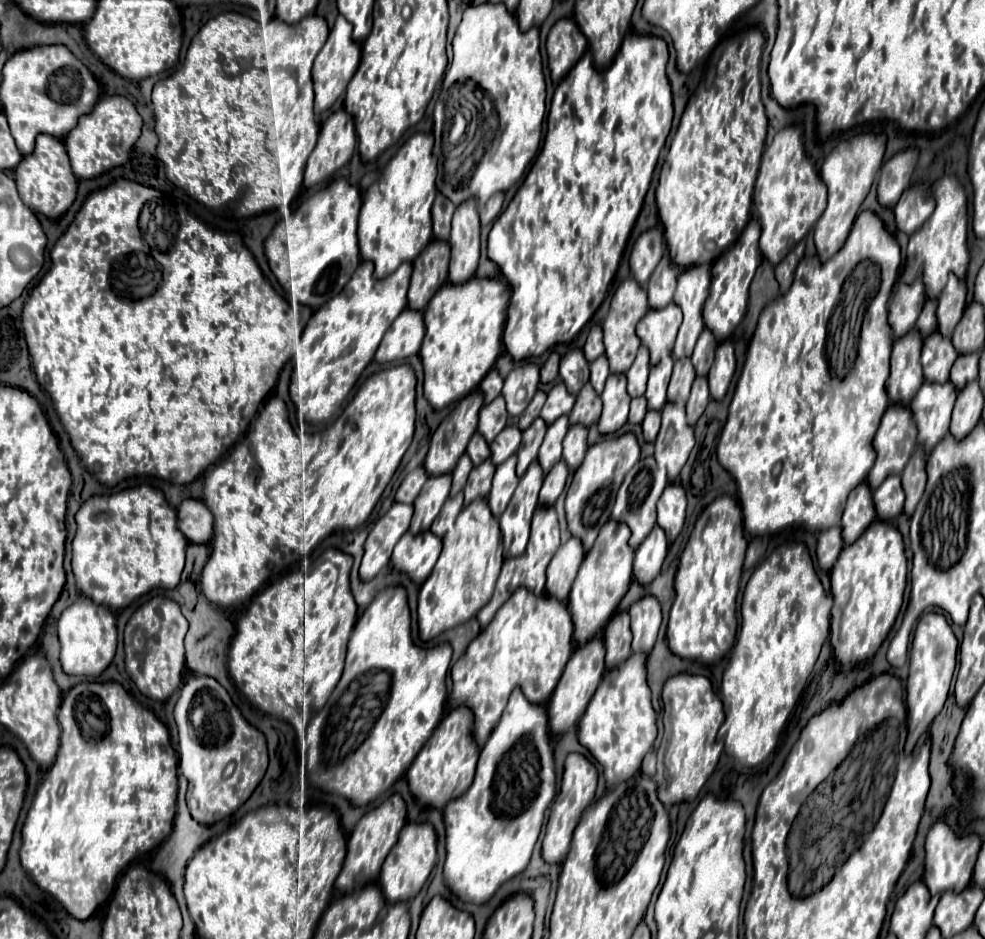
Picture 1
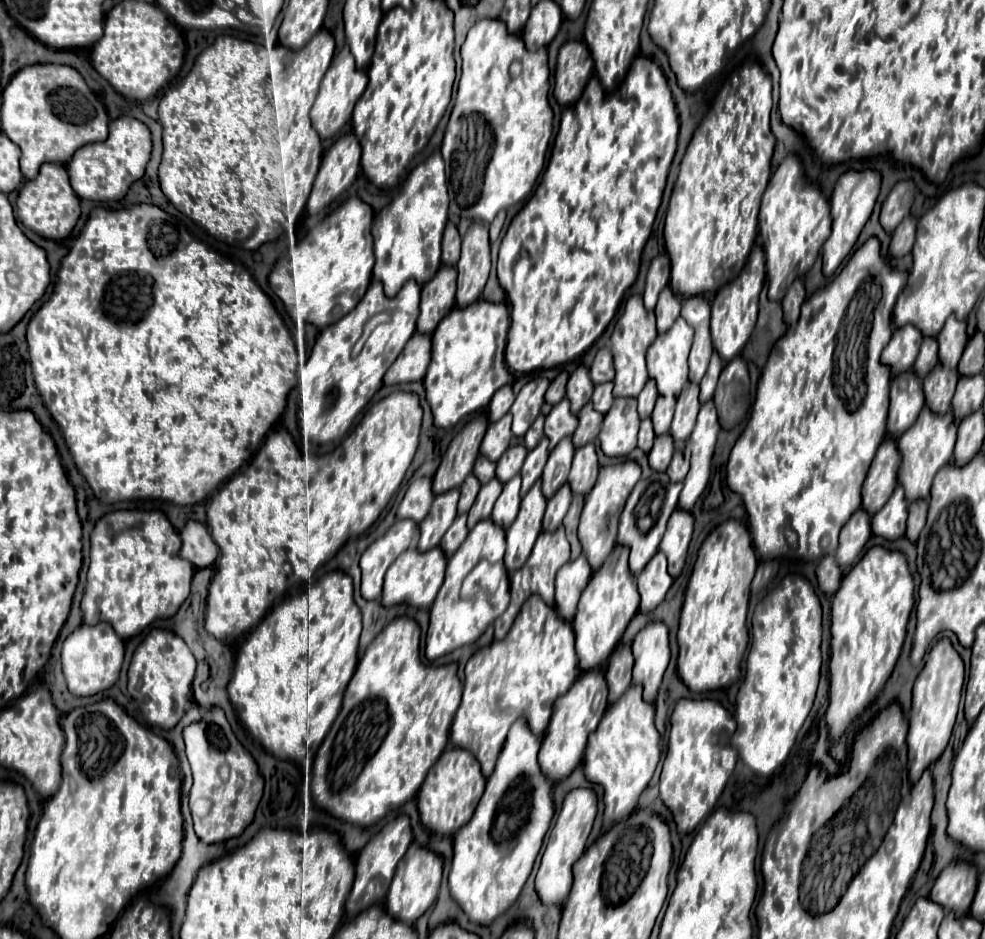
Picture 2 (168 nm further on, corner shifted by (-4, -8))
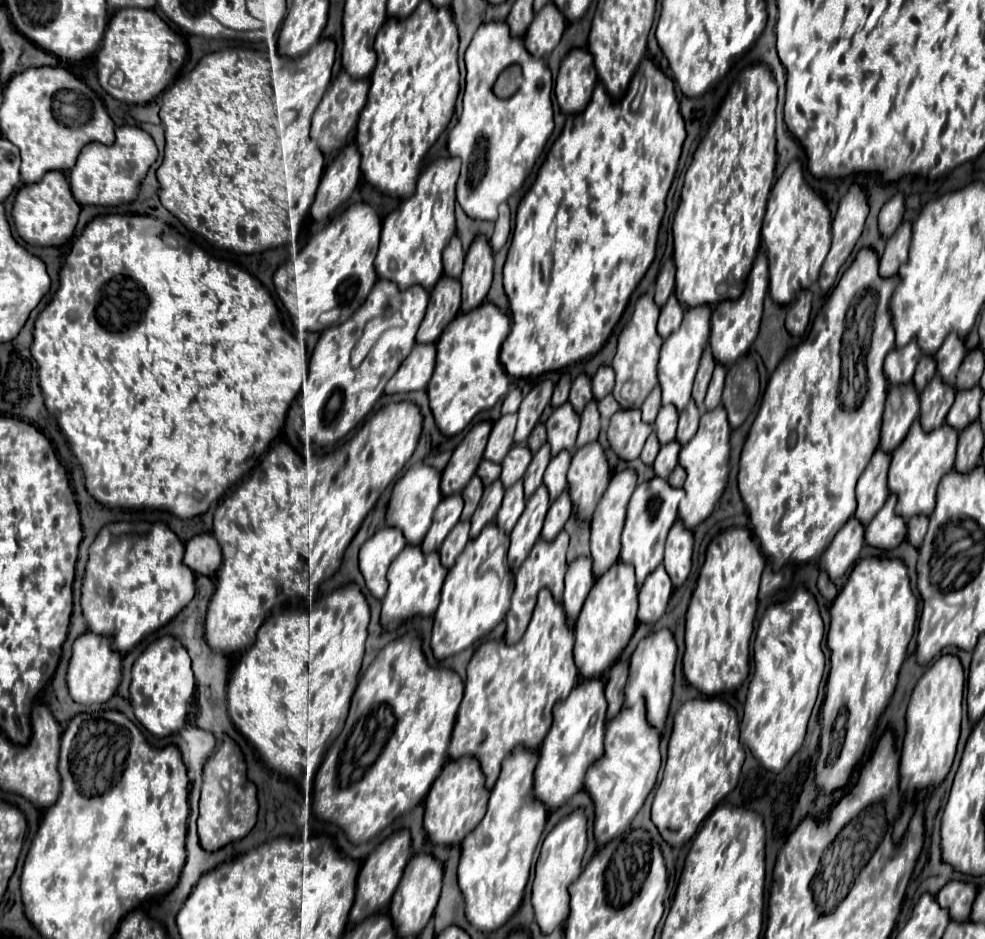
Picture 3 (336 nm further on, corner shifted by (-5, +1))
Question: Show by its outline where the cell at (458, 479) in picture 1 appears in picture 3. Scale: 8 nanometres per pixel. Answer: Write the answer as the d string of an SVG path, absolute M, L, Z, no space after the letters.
M474 474L472 480L468 482L468 486L462 490L462 496L464 496L464 514L462 514L462 520L470 520L470 516L474 514L480 498L482 498L482 490L484 490L484 484Z

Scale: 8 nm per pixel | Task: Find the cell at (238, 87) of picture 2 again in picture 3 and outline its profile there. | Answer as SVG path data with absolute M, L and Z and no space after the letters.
M322 38L316 46L312 46L312 50L308 50L308 54L304 54L304 58L280 58L278 52L266 54L266 52L256 52L256 50L224 48L224 50L206 54L190 74L178 78L172 86L168 86L162 92L162 108L160 108L160 118L162 118L164 130L166 130L166 152L164 152L162 166L156 172L158 182L160 182L162 204L174 216L178 216L188 228L202 234L210 244L214 244L218 248L254 254L254 252L262 252L262 250L276 248L276 246L290 242L292 224L298 222L302 226L302 222L310 210L310 204L314 200L320 176L324 172L324 156L318 150L316 142L312 142L312 138L310 138L310 120L312 120L312 114L314 114L318 102L322 100L328 84L330 84L334 56L336 56L336 44L330 38Z

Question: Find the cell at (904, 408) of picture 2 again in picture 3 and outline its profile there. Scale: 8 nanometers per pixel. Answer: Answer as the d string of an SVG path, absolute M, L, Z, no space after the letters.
M908 382L908 386L890 386L880 438L880 448L884 452L892 452L904 440L910 424L920 410L918 396L920 394L916 392L912 382Z

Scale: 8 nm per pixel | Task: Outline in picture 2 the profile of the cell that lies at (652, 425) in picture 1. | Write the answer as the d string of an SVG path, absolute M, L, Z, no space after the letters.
M661 435L655 439L655 445L649 455L649 465L653 471L665 471L673 459L675 441L671 435Z

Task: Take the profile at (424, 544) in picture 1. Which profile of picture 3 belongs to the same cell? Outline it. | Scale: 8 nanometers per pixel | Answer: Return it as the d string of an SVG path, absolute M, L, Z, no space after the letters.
M408 544L390 564L388 568L388 592L382 600L382 624L388 628L394 628L400 620L410 618L414 614L420 616L434 616L438 602L440 602L440 590L442 582L446 578L444 566L440 564L440 554L424 554L420 546Z

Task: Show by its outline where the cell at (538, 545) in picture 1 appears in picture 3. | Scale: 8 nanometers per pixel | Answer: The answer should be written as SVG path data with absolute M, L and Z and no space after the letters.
M560 532L552 542L546 542L540 538L536 546L532 548L530 556L524 560L520 570L514 576L514 594L512 594L512 606L506 614L506 644L516 644L522 634L526 632L526 626L530 622L536 594L540 588L548 588L556 602L562 602L562 590L564 590L564 574L566 574L566 548L568 548L568 532Z

